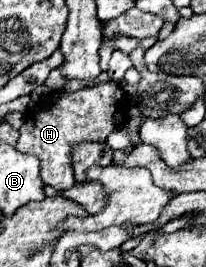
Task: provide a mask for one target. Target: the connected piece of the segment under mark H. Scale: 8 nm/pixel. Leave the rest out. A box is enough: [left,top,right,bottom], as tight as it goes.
[16,83,126,189]

